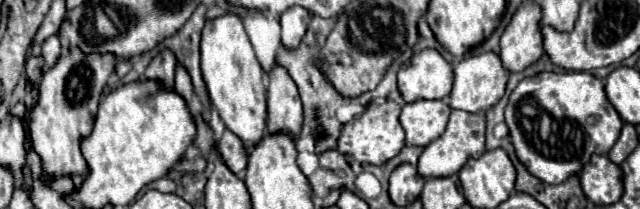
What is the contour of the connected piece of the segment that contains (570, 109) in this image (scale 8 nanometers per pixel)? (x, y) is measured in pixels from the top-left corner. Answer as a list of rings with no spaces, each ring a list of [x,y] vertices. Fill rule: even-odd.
[[[542,72],[532,78],[524,78],[510,94],[506,106],[506,124],[518,160],[528,168],[528,172],[532,172],[532,176],[536,176],[544,184],[560,184],[568,180],[568,176],[578,174],[584,168],[584,164],[592,158],[592,154],[608,154],[622,130],[622,120],[606,98],[604,82],[588,72],[562,72],[562,74]],[[594,114],[600,116],[600,120],[594,126],[590,126],[586,118]]]

